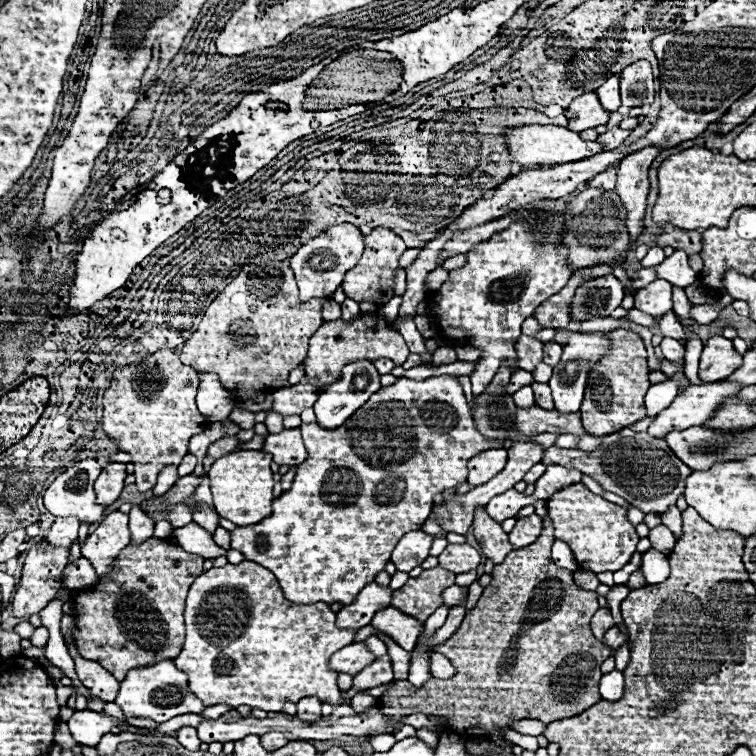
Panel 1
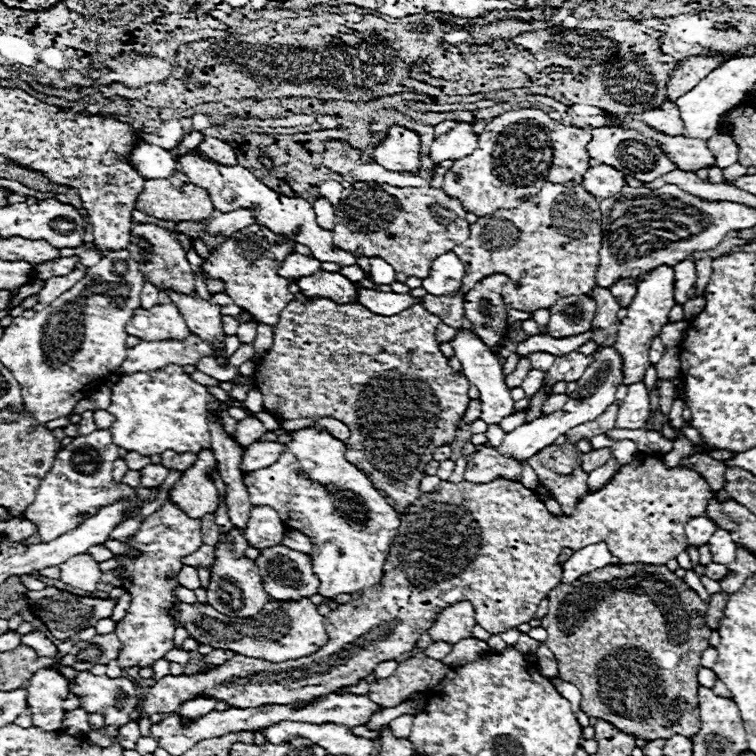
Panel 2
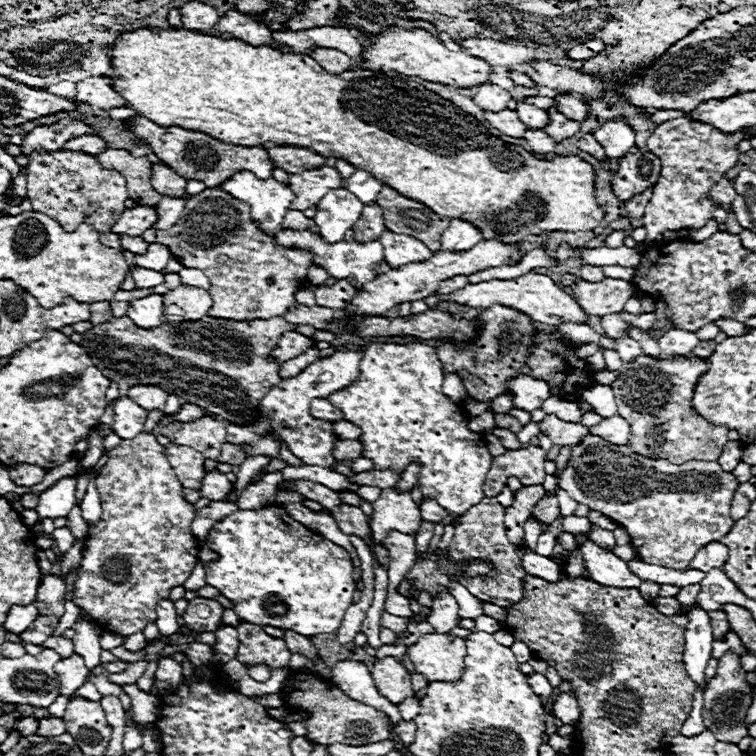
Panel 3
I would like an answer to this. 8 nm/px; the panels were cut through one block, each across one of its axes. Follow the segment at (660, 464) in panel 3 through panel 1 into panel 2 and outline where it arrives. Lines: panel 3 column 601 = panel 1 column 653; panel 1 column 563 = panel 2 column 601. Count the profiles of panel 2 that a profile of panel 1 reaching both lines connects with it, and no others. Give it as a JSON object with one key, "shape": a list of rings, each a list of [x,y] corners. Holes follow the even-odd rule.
{"shape":[[[610,448],[590,450],[590,452],[582,454],[582,464],[580,464],[580,466],[582,466],[586,472],[592,472],[592,470],[596,470],[598,466],[606,464],[610,458],[612,458],[612,450],[610,450]]]}

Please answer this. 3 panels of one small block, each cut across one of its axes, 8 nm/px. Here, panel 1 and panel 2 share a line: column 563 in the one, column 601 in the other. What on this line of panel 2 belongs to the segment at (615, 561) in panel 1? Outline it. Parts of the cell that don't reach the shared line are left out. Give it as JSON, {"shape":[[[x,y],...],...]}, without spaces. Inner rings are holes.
{"shape":[[[640,452],[630,464],[624,464],[618,474],[596,492],[588,492],[576,506],[572,516],[556,518],[552,516],[544,502],[538,500],[534,490],[524,488],[520,482],[506,478],[496,478],[488,484],[474,482],[440,482],[434,492],[426,492],[414,502],[408,514],[400,522],[398,536],[390,546],[388,562],[384,564],[384,578],[380,584],[370,590],[362,590],[348,604],[338,606],[324,618],[328,632],[328,642],[312,656],[288,660],[288,662],[268,662],[262,658],[248,658],[234,654],[216,670],[190,676],[164,676],[152,688],[144,688],[144,694],[132,712],[132,722],[138,722],[142,716],[150,718],[152,714],[170,714],[178,712],[186,700],[204,696],[226,702],[230,708],[256,708],[264,704],[290,704],[298,700],[310,700],[312,696],[336,692],[342,686],[356,684],[360,678],[366,678],[376,664],[394,660],[400,654],[412,650],[424,630],[428,630],[438,610],[456,604],[460,600],[470,600],[476,608],[476,624],[490,634],[502,634],[518,624],[530,622],[538,610],[538,604],[548,596],[548,592],[560,583],[562,570],[558,564],[558,554],[562,548],[580,550],[584,546],[606,542],[612,556],[622,564],[666,564],[670,558],[676,558],[686,550],[684,528],[688,518],[696,514],[706,514],[706,506],[712,500],[714,490],[708,482],[694,472],[692,468],[666,468],[660,454]]]}

